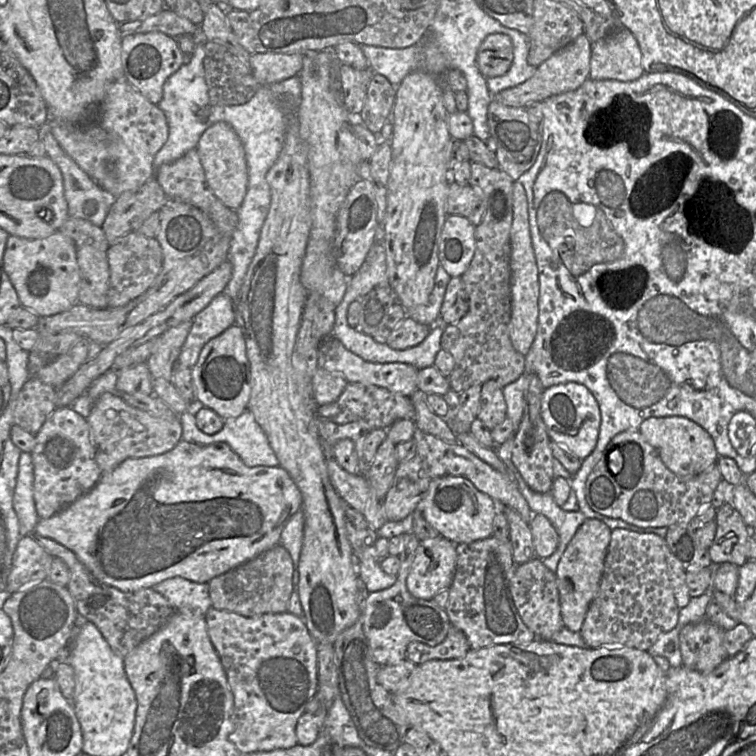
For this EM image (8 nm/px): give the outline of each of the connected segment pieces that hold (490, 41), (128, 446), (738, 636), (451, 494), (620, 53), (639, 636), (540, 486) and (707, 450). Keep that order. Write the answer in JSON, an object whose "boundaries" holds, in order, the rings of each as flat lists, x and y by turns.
{"boundaries":[[[503,33,488,35,477,51,476,63,486,78,504,75,513,61,513,44]],[[116,392,103,393,95,400,87,421,95,459,102,474,111,472,129,458,166,453,182,440,182,426,178,415,175,415,175,418,153,417,126,404]],[[706,618,697,623,689,623,679,632,678,648,681,654,681,667,698,672,711,671,740,652,752,637,749,627,742,623,738,623,730,630,724,630]],[[443,476,432,480,427,494,416,509,423,512,427,522,442,537,461,545,492,536,497,502,464,477]],[[625,28,592,43,589,79,630,82,644,73,635,36]],[[613,529,604,562,599,591,591,602,579,631,586,645,591,648,624,646,648,651,660,634,674,629,680,608,676,605,674,585,683,570,672,555,664,537,653,533,638,533]],[[529,374,529,389,526,395,526,407,518,432,514,438,511,462,517,469,525,483,535,492,546,493,551,490,554,479,551,439,541,417,541,403,545,388,539,377]],[[651,417,641,423,638,431,658,451,666,467,678,476,698,475,716,465,719,459,711,435,686,417]]]}

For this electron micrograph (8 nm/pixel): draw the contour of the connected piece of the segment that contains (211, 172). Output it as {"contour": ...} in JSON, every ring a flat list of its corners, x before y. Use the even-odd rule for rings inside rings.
{"contour":[[217,122,201,135,197,150,209,188,226,207,236,210,243,201,248,183,245,151,239,136,229,124]]}

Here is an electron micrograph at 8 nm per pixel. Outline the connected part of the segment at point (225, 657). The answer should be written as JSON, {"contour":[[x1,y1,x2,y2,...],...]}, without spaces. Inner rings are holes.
{"contour":[[212,607,203,616,234,697,230,740,242,755,295,746,297,721,318,689,318,646,302,617,288,612,246,617]]}

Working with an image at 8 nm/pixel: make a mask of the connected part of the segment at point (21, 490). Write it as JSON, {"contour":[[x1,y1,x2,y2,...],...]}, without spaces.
{"contour":[[22,452,19,458,13,495,13,509,19,520,21,536,32,535,40,520,35,508,33,482,34,474,31,455]]}

